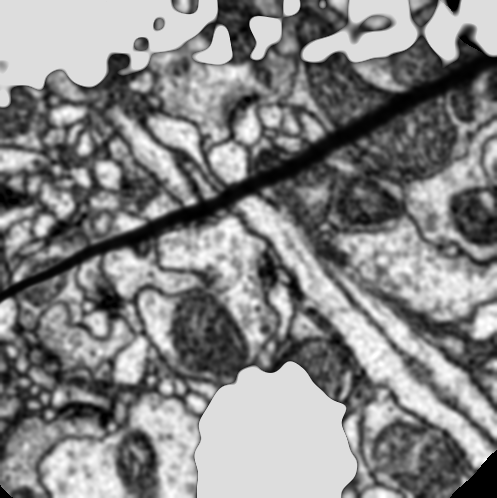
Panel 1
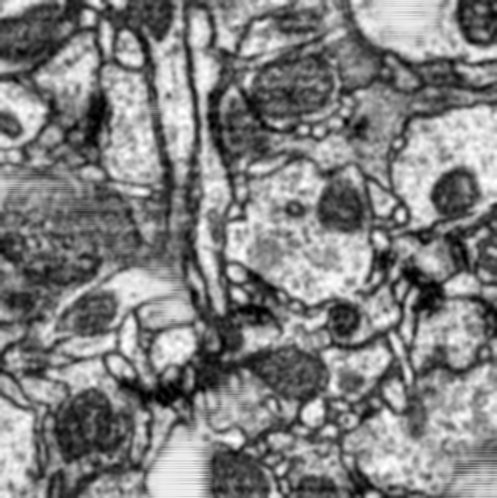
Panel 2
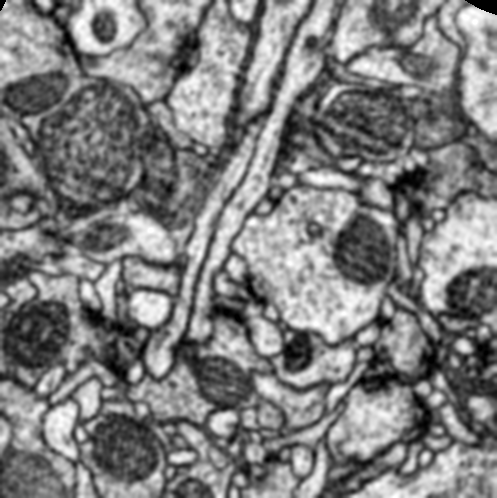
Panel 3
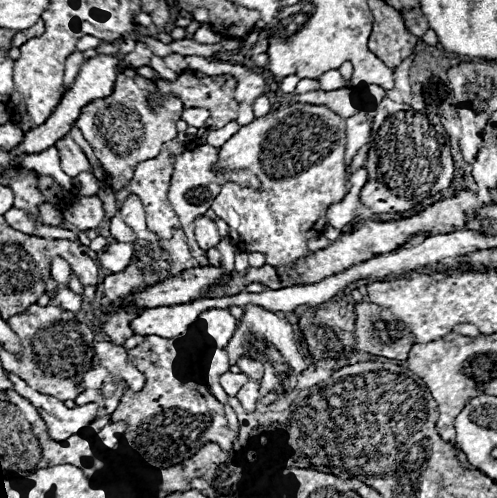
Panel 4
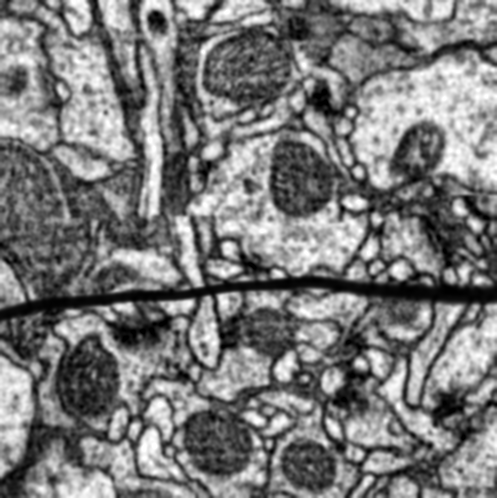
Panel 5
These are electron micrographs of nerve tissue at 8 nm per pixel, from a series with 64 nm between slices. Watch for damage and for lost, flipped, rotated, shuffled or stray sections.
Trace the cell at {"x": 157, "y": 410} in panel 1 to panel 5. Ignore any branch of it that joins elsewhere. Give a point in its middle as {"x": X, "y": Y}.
{"x": 462, "y": 118}

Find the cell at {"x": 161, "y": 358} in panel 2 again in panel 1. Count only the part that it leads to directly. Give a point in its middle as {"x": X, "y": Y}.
{"x": 227, "y": 161}

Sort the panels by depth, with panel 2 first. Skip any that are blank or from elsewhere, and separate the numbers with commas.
2, 3, 5, 4, 1

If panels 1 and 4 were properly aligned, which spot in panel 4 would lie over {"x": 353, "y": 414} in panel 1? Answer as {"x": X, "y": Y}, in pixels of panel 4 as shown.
{"x": 462, "y": 146}

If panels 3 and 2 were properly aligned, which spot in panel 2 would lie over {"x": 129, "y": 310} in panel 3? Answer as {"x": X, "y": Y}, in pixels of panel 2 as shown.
{"x": 162, "y": 359}

